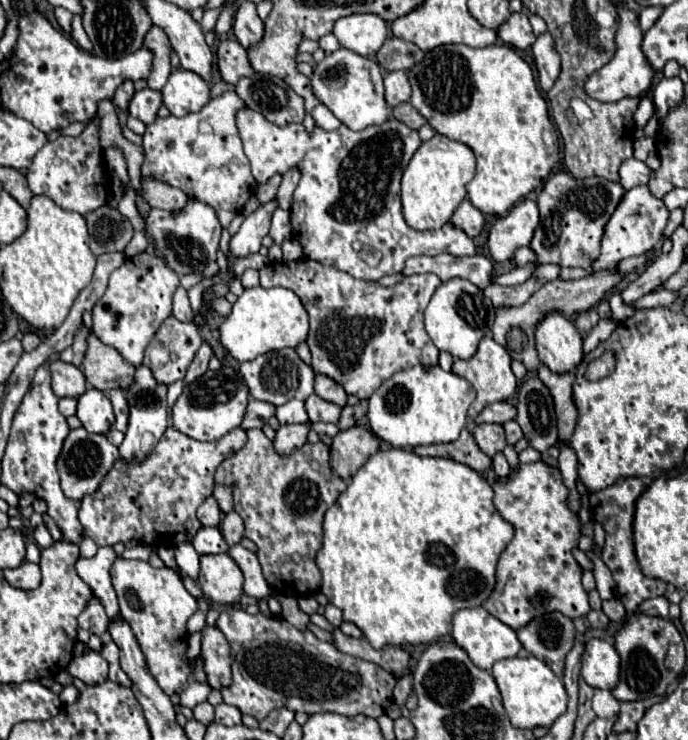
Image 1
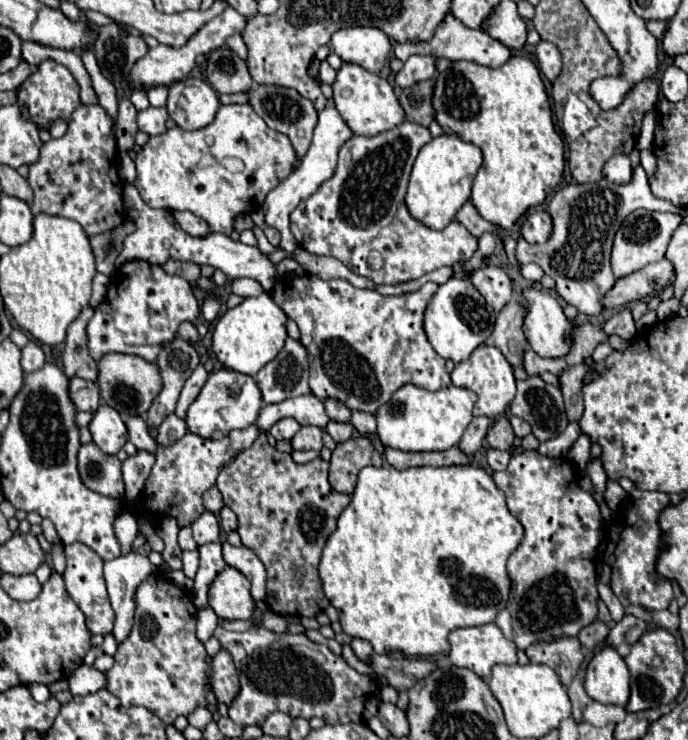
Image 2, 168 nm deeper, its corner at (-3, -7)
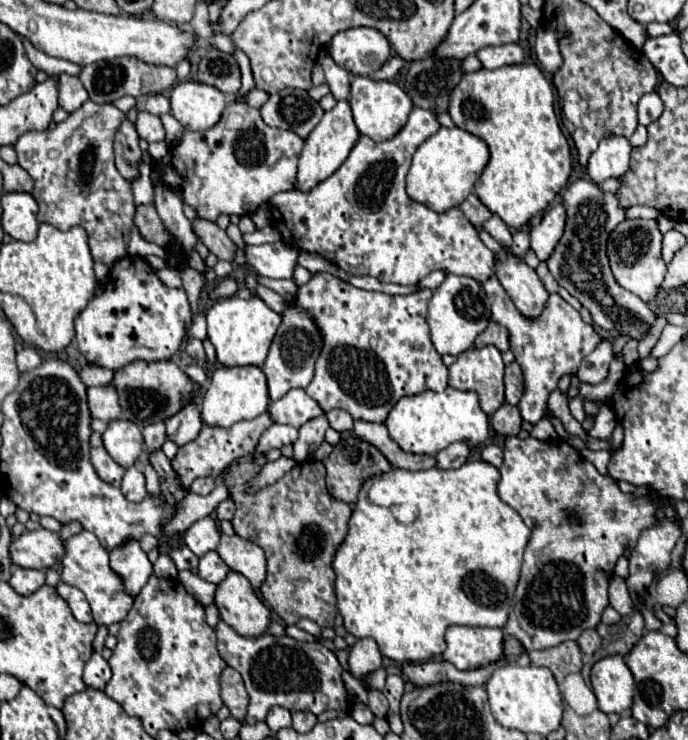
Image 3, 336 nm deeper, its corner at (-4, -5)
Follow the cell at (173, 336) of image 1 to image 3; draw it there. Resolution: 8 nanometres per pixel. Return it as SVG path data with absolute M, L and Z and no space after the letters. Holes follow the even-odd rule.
M157 422L157 424L151 424L151 426L145 426L143 428L143 436L145 436L145 454L149 458L149 452L157 452L161 450L163 442L165 442L165 424L163 422Z

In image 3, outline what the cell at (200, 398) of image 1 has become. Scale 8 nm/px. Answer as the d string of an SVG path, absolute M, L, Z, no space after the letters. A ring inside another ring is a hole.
M221 366L215 370L215 374L211 378L211 386L203 396L201 414L203 414L203 422L207 422L211 426L229 428L231 424L235 424L239 420L251 420L251 418L263 414L267 410L267 406L269 406L269 392L265 388L265 372L261 372L261 368L257 368L257 366L235 366L235 368Z

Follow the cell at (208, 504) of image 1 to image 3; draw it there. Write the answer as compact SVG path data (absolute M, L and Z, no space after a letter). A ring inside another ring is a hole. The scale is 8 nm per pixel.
M205 516L197 520L185 534L185 544L187 548L197 556L205 556L205 552L211 552L219 544L219 530L217 524L211 516Z

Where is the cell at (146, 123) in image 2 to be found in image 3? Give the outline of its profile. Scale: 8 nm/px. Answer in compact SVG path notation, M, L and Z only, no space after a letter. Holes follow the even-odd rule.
M141 110L139 118L137 118L137 134L143 140L147 140L149 144L165 140L165 130L163 130L163 124L161 124L159 116L153 116L145 110Z

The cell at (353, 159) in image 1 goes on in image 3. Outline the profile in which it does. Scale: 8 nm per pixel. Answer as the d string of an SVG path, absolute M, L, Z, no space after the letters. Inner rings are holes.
M413 108L413 112L409 114L409 122L405 124L405 128L403 128L395 138L385 140L385 142L373 142L369 136L361 136L359 142L355 144L355 148L351 150L351 154L347 156L347 160L339 166L339 170L335 170L321 186L315 186L315 190L309 190L309 192L291 192L291 194L293 194L293 200L291 200L291 202L267 202L265 208L271 212L273 222L275 222L277 230L279 230L279 234L281 234L281 240L283 240L285 244L291 244L291 246L299 248L299 250L319 254L319 256L323 256L325 260L329 260L331 264L339 266L341 270L345 270L345 272L349 272L349 274L353 274L353 276L373 276L373 278L377 278L377 280L381 280L381 282L393 282L393 284L403 284L403 286L417 284L423 276L427 276L429 272L435 272L435 270L443 270L445 274L469 276L469 278L473 278L473 280L477 280L477 282L485 282L487 278L491 278L491 276L493 276L493 252L479 240L479 234L477 234L475 226L463 216L463 212L455 206L455 208L451 208L451 210L447 210L447 212L443 212L443 214L437 214L437 212L433 212L431 208L427 208L427 206L423 206L423 204L411 200L411 198L407 196L407 192L405 192L405 176L407 176L407 172L409 172L413 152L415 152L431 134L435 134L435 132L439 130L439 126L441 126L441 124L437 122L437 114L435 114L435 112L429 112L429 110L425 110L425 108Z

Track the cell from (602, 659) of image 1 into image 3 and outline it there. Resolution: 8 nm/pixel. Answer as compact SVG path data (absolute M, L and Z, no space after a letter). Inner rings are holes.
M621 656L601 658L591 670L591 686L605 714L623 714L633 704L635 680Z

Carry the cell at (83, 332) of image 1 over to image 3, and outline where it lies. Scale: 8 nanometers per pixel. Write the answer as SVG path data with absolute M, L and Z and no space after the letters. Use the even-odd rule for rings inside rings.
M85 366L81 370L81 380L87 384L87 386L105 386L113 380L113 372L107 370L107 368L101 368L101 366Z

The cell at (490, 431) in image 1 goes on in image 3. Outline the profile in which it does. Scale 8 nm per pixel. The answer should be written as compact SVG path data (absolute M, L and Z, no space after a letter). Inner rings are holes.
M507 402L491 416L491 428L501 436L517 436L521 430L521 422L523 420L519 408Z

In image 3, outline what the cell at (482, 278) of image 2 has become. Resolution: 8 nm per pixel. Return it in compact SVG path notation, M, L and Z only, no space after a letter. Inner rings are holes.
M495 276L483 282L483 290L493 302L491 306L491 320L505 326L509 330L509 342L511 342L511 352L515 354L515 362L523 370L523 380L525 380L525 392L519 402L519 410L523 420L537 424L545 412L547 412L547 398L549 394L557 388L557 382L565 374L575 374L583 354L587 356L597 348L601 342L601 336L581 320L581 314L567 304L559 294L549 294L549 300L545 302L545 308L541 316L537 318L525 318L521 312L517 312L515 304L503 290L503 286L497 282Z

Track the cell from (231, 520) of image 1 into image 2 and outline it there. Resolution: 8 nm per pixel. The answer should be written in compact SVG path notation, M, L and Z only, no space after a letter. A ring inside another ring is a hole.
M226 506L220 512L220 524L222 524L222 528L224 528L226 534L238 530L238 518L236 518L236 514L230 508L226 508Z

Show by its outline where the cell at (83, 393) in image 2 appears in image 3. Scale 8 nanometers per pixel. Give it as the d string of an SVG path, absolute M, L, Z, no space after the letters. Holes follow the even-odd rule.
M111 384L89 388L87 394L89 394L89 410L93 418L99 418L103 422L119 418L121 406L117 404L117 390Z

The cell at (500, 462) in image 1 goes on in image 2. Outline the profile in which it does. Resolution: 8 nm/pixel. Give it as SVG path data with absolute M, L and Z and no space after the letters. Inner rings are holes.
M488 450L488 466L496 472L496 470L506 470L510 460L510 452L502 452L502 450Z

